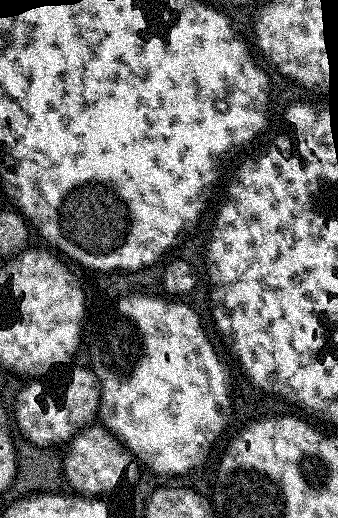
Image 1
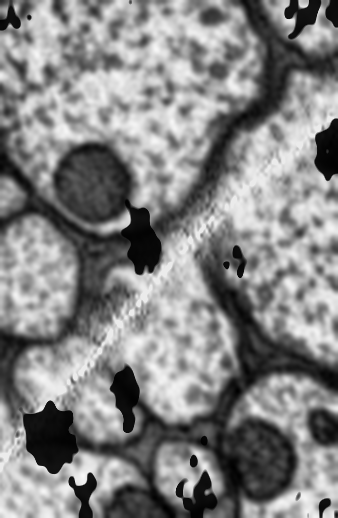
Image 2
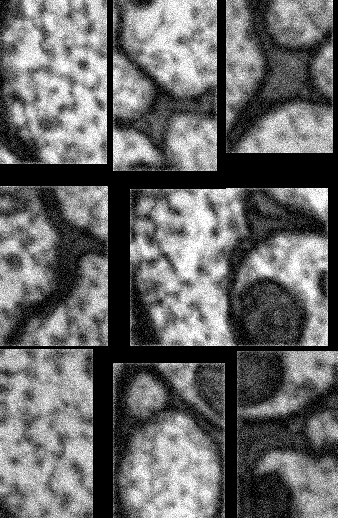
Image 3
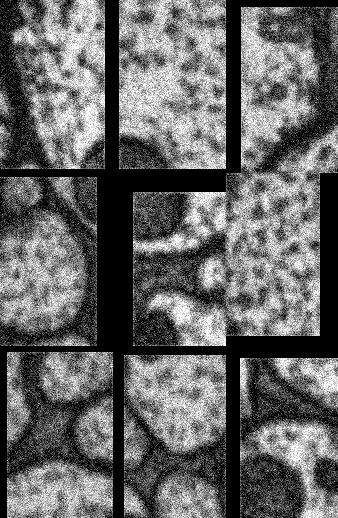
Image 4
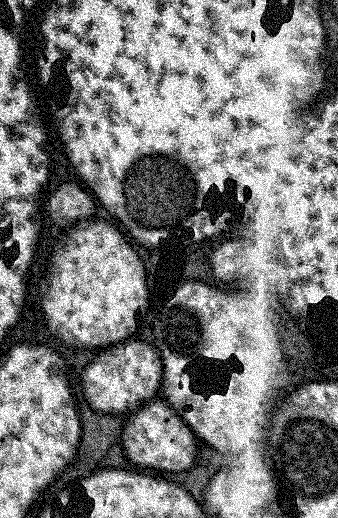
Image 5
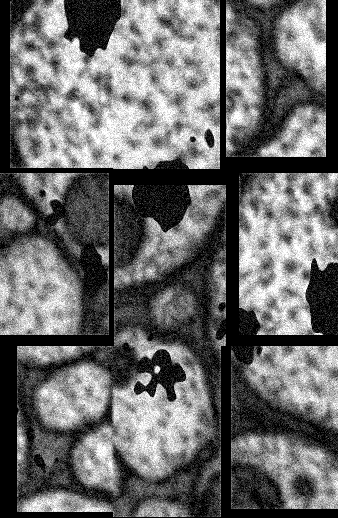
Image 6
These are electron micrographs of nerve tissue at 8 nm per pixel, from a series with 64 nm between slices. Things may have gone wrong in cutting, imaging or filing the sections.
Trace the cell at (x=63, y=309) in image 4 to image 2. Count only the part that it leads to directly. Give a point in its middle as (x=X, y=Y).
(x=28, y=283)

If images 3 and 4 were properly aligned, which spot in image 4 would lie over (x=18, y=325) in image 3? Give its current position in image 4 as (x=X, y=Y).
(x=273, y=152)

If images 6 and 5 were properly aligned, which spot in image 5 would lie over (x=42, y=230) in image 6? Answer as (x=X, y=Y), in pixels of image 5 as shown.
(x=103, y=216)

